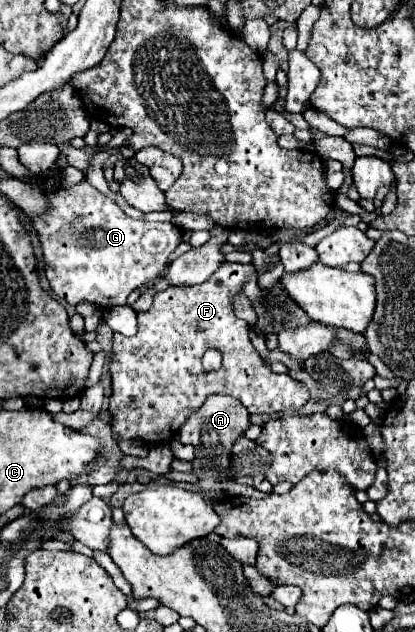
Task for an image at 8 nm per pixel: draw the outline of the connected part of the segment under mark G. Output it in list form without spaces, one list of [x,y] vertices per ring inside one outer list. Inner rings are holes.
[[[81,180],[79,184],[73,184],[71,188],[51,186],[43,190],[43,194],[45,194],[45,200],[49,202],[49,208],[39,216],[29,216],[29,222],[35,228],[43,246],[45,276],[49,280],[49,286],[53,294],[67,300],[71,306],[77,306],[81,302],[95,304],[97,308],[125,306],[127,296],[135,288],[163,274],[163,270],[167,268],[169,256],[183,242],[183,232],[175,224],[143,222],[143,220],[129,218],[113,198],[101,194],[87,180]]]

